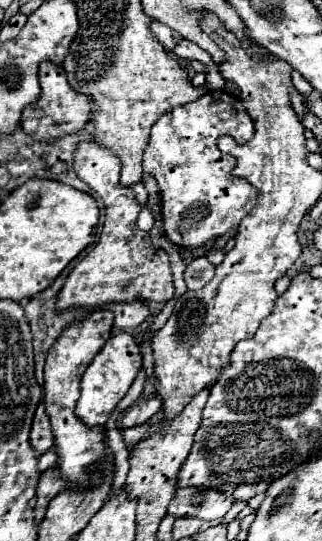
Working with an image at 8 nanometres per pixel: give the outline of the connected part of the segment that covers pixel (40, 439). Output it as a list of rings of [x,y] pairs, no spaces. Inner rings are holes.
[[[39,403],[35,417],[33,417],[33,425],[31,425],[31,447],[37,453],[45,453],[47,449],[53,447],[53,431],[51,431],[51,423],[49,417],[45,413],[45,405]]]

